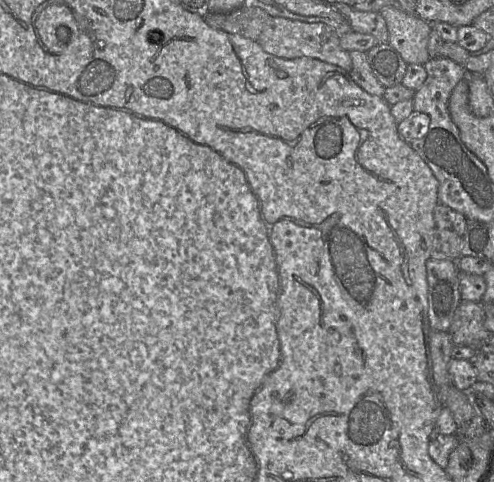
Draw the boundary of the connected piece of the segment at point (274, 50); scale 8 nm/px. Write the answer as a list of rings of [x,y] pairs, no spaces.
[[[269,17],[256,40],[262,49],[284,59],[310,57],[336,65],[346,72],[352,68],[349,52],[340,46],[340,37],[334,28],[323,23],[308,23],[283,17]]]

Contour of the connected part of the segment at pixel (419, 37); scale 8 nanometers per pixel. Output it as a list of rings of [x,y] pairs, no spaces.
[[[390,5],[379,12],[386,22],[388,29],[388,43],[399,53],[405,63],[424,65],[430,58],[428,41],[431,32],[429,22],[416,14],[409,14],[397,5]]]

